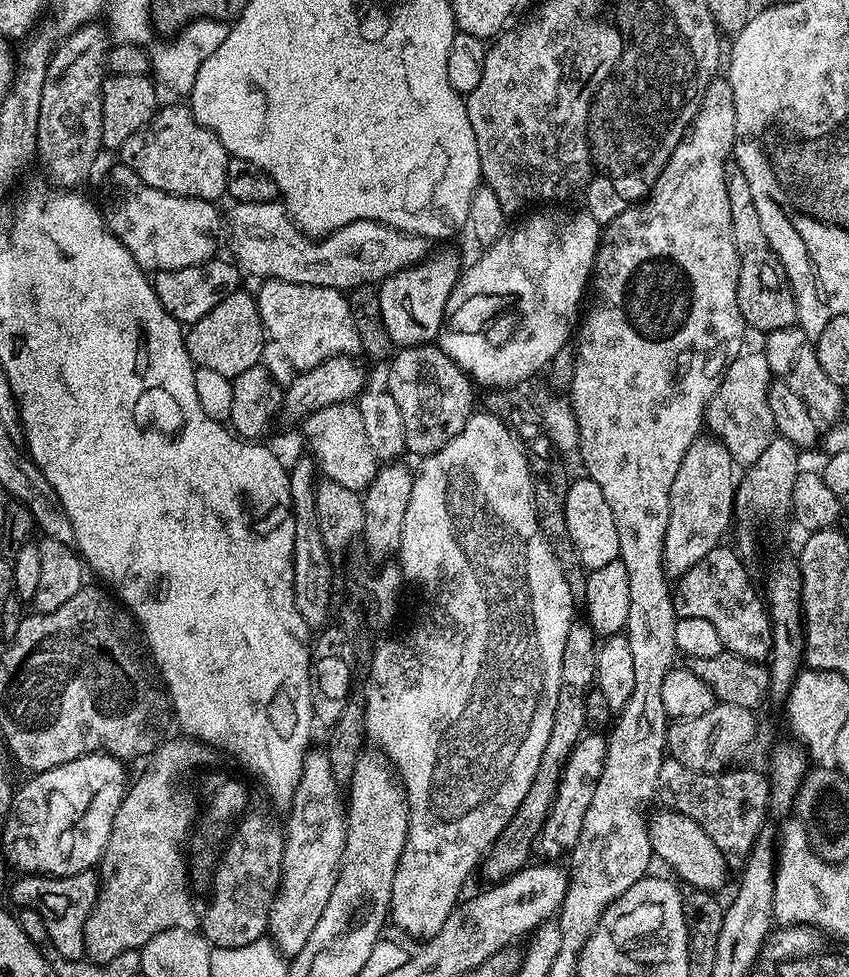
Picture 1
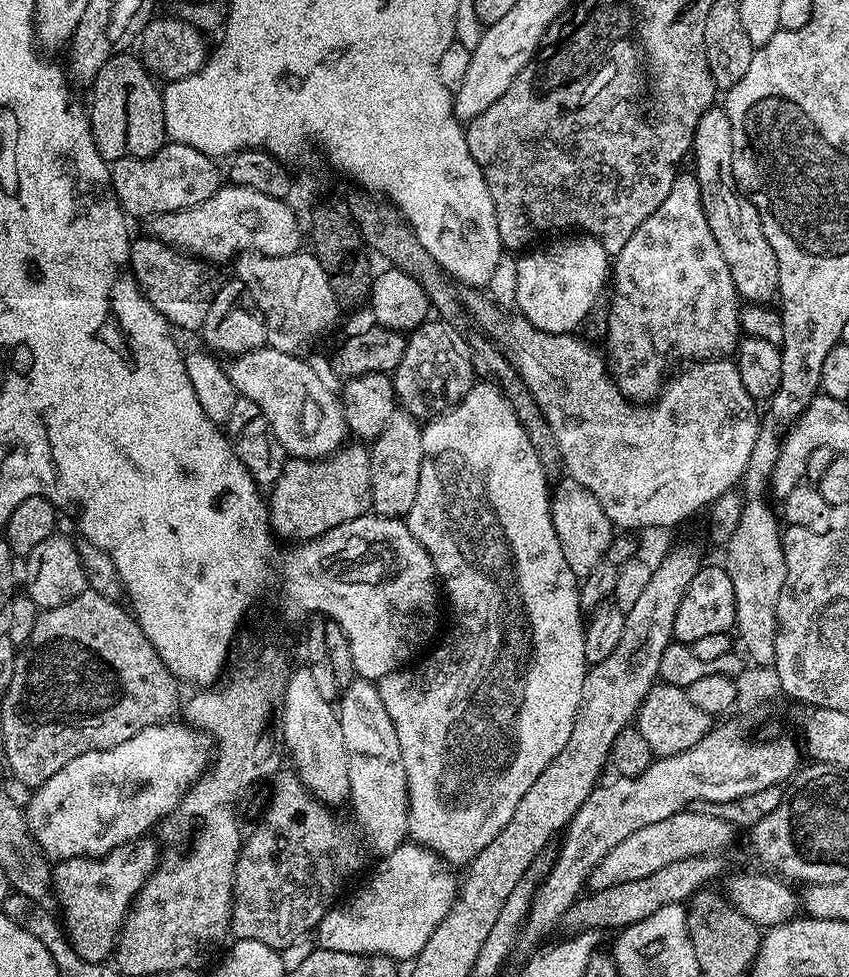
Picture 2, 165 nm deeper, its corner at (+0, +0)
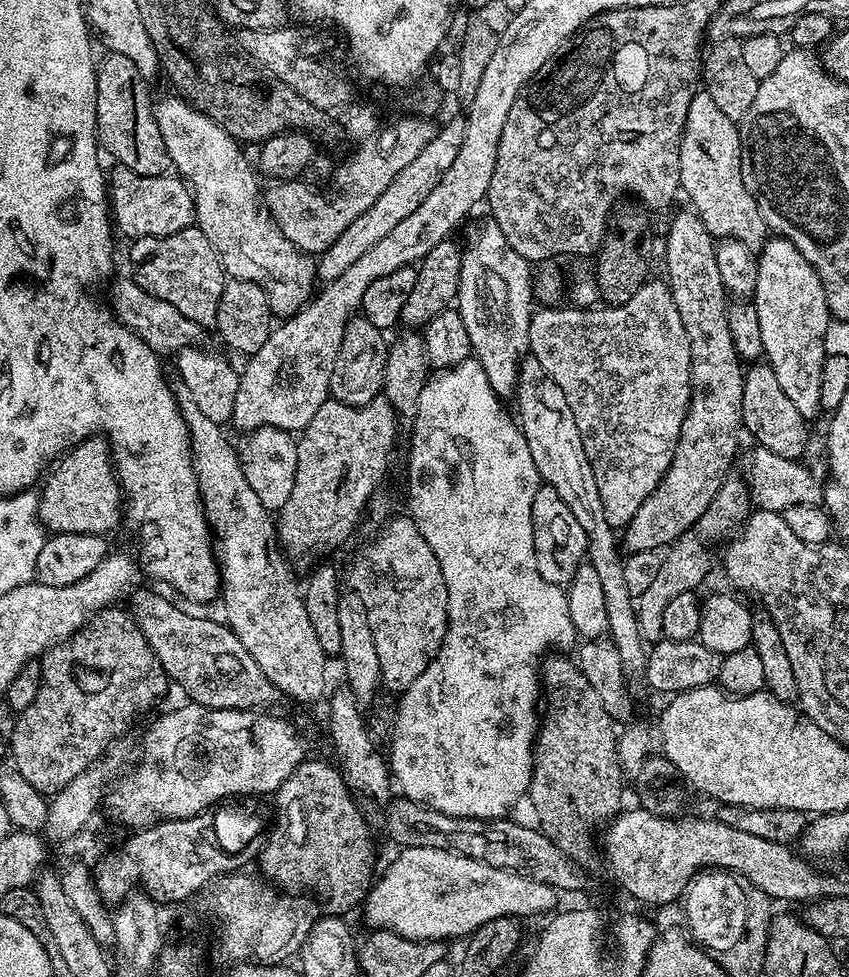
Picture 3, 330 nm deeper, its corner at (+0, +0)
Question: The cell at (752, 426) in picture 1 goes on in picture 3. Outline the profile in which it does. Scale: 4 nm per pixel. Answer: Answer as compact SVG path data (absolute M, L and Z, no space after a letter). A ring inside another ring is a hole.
M649 279L645 282L638 294L626 302L615 306L593 306L578 308L575 306L544 306L533 311L530 330L528 331L528 347L531 355L542 362L542 370L562 386L562 394L566 394L566 402L570 410L574 410L574 422L578 422L578 434L582 438L582 446L586 446L586 458L594 470L594 482L598 482L598 494L602 494L602 510L606 510L606 522L610 522L613 530L622 530L638 514L638 506L646 502L646 498L658 486L658 482L666 474L672 464L676 443L682 430L682 422L686 418L688 402L692 399L692 375L690 374L690 342L684 337L686 326L682 326L679 318L674 318L676 307L672 291L663 279Z

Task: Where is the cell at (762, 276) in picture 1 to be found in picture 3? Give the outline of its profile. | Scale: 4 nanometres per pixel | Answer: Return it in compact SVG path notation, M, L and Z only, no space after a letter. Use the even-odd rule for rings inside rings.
M697 91L686 114L686 126L680 143L680 186L688 195L691 211L714 238L737 240L747 248L759 249L770 229L765 224L746 182L742 182L740 129L737 121L726 118L710 94Z

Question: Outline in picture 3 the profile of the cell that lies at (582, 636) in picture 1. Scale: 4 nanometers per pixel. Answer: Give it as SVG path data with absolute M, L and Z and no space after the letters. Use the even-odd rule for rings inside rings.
M685 210L669 222L668 237L664 240L664 260L668 263L666 283L674 298L675 315L682 322L682 326L686 326L684 337L690 342L692 399L688 402L672 464L658 482L656 489L646 498L646 502L638 506L638 514L634 514L634 518L630 518L628 525L622 529L622 548L628 554L667 549L681 536L695 529L702 514L708 512L710 502L714 502L714 494L718 494L726 477L731 473L728 471L731 470L732 459L736 456L736 431L740 432L742 428L741 404L745 369L742 367L740 356L734 350L734 338L730 334L730 296L722 282L722 274L718 274L714 237L706 230L706 226L695 212Z

